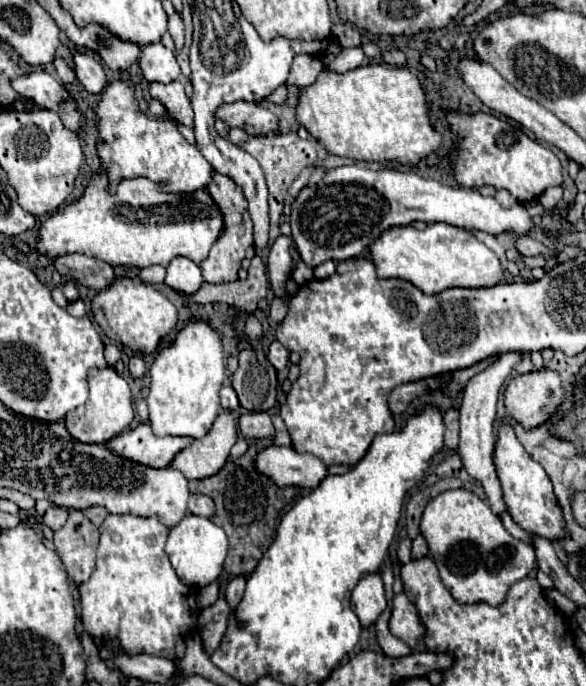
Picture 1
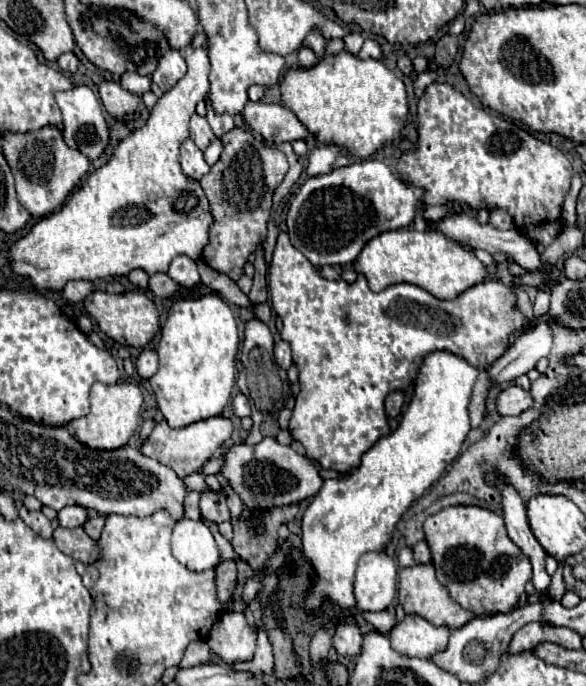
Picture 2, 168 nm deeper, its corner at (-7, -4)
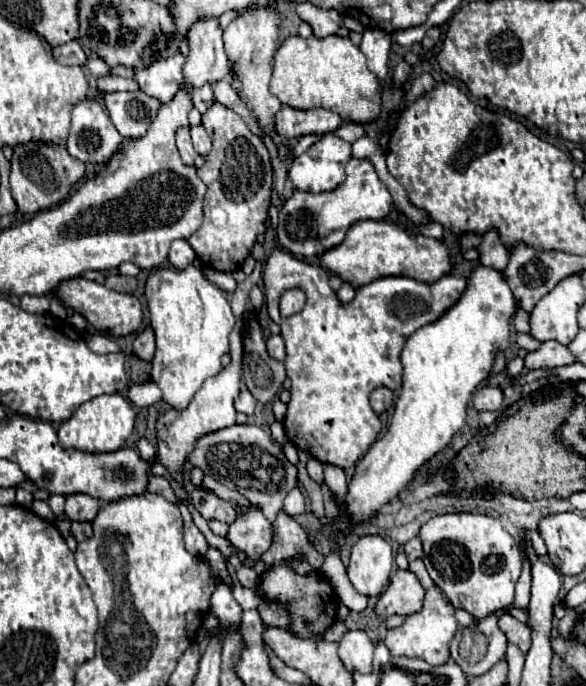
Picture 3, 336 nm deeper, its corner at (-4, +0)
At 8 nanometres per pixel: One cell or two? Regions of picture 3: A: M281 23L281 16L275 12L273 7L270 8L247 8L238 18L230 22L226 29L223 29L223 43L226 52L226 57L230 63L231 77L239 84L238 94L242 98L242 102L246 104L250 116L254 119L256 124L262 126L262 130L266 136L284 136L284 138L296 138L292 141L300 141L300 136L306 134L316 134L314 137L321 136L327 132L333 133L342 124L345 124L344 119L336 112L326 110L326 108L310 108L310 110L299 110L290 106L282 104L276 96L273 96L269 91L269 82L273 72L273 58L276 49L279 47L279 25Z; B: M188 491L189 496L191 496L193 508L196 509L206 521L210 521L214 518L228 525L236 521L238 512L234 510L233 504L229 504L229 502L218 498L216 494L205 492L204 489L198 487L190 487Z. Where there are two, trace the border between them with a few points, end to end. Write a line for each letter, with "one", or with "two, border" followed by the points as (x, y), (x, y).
A: two, border (285, 106), (274, 116), (275, 133)
B: one

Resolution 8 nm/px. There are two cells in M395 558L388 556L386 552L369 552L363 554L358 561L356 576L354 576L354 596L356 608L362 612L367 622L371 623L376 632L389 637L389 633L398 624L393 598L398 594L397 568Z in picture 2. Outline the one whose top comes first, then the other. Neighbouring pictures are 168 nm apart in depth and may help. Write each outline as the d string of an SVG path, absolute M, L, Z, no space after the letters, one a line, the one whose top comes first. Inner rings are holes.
M385 551L361 556L354 576L354 596L362 613L393 608L393 598L398 594L395 560Z
M387 609L381 612L367 612L362 613L367 622L371 623L376 632L389 637L389 633L393 630L396 624L398 624L395 610Z

